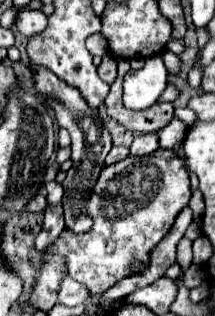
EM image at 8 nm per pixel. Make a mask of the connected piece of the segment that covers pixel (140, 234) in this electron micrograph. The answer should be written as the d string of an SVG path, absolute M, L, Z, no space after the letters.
M160 148L150 156L128 156L118 164L104 166L92 188L86 202L86 214L94 222L92 230L86 234L64 230L46 252L64 256L68 276L84 284L90 294L102 294L118 280L138 274L132 268L134 262L150 264L152 250L170 232L190 196L188 172L174 150Z

